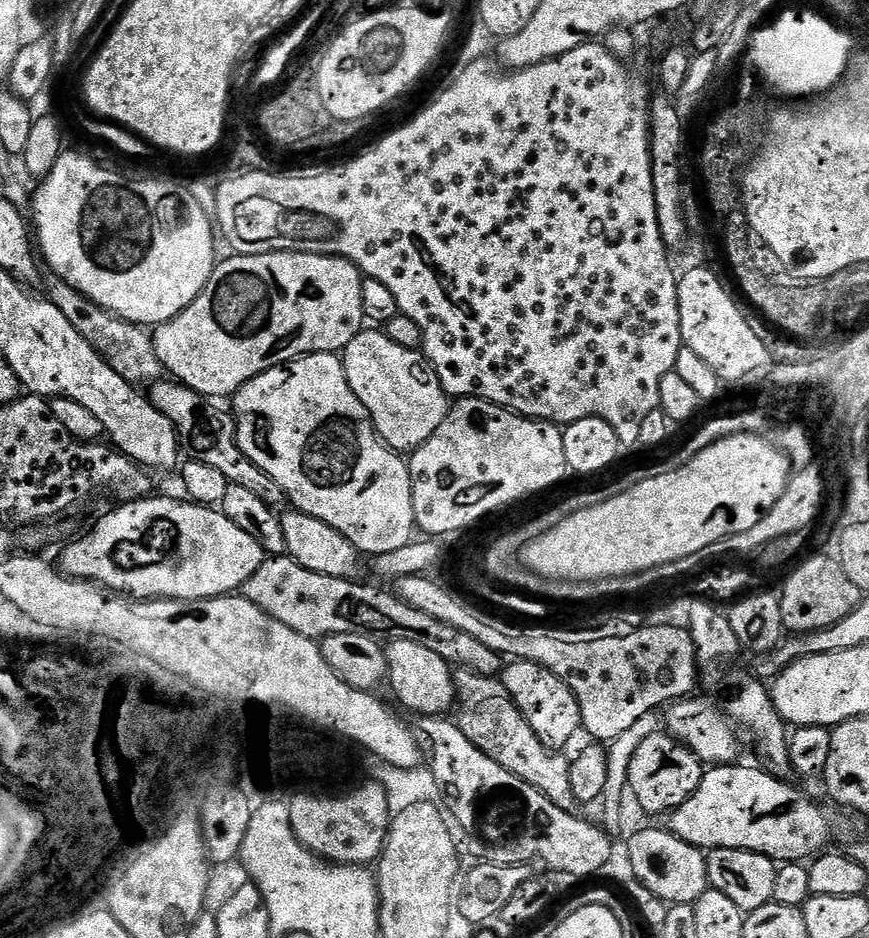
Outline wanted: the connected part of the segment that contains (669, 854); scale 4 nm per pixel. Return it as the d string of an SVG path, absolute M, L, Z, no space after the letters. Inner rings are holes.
M651 826L640 834L627 837L628 864L632 867L632 872L636 875L638 882L636 884L641 889L652 892L668 906L693 905L710 887L705 853L690 844L685 844L683 840L677 840L665 829L664 832L657 826Z

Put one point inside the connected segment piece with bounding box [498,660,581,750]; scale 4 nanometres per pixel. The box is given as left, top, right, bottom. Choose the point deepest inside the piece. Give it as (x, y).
(551, 710)

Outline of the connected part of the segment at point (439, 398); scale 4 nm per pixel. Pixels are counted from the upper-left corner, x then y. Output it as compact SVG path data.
M360 331L344 348L346 382L367 410L377 437L392 452L411 454L442 426L448 417L450 397L419 351L403 348L383 331L368 331Z

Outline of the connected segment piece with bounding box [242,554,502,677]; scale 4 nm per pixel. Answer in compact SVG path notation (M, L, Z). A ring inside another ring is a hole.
M280 554L277 560L268 558L242 587L245 600L254 602L270 618L290 626L298 634L310 640L319 641L332 635L362 635L373 637L380 642L405 640L418 646L426 646L438 658L442 658L456 670L473 672L478 676L495 677L502 668L500 653L482 646L478 638L414 610L391 591L379 592L368 584L356 584L355 579L334 578L326 574L314 574L292 563Z

